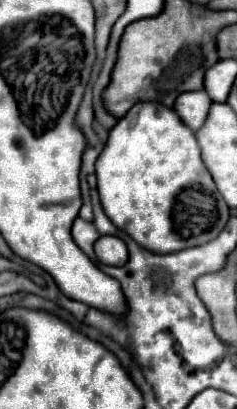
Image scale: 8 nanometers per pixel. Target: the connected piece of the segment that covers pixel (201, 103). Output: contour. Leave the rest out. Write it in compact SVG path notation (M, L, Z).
M193 91L193 93L183 93L177 103L175 103L175 111L179 113L179 117L193 129L197 131L209 113L211 107L211 99L205 91Z

